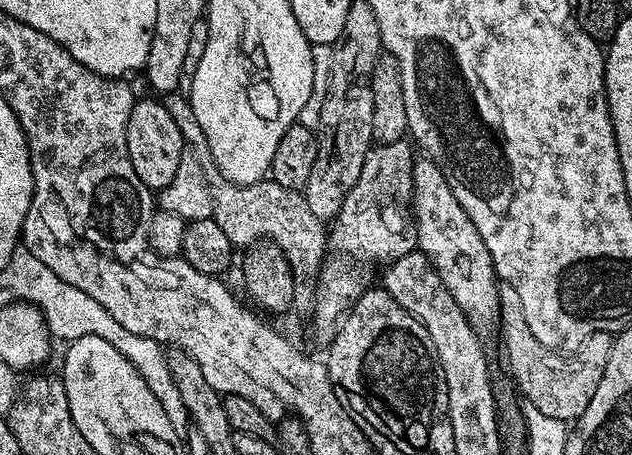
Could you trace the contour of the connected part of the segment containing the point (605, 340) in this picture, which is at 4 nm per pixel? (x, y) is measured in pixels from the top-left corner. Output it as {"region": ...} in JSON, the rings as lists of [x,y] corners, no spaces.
{"region":[[[509,283],[499,284],[498,301],[498,335],[504,338],[504,355],[508,358],[512,379],[520,386],[521,393],[528,398],[527,402],[549,417],[565,421],[579,419],[582,413],[586,413],[586,405],[590,405],[590,397],[594,397],[598,381],[602,381],[602,373],[606,369],[606,361],[610,357],[614,342],[613,332],[599,331],[589,335],[575,353],[549,351],[538,342],[534,333],[530,333],[530,325],[526,325],[526,317],[518,310],[516,294]]]}

